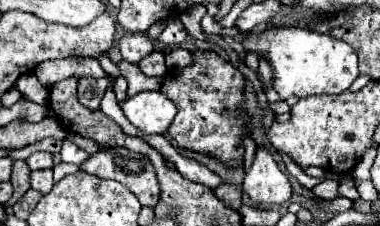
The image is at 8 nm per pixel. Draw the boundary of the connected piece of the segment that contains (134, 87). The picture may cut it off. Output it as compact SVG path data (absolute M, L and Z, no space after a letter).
M120 61L118 63L118 69L126 77L128 83L127 95L129 97L142 91L159 90L160 85L162 85L162 79L158 79L158 77L154 77L154 79L152 77L146 77L138 69L138 65L130 65L128 61Z

